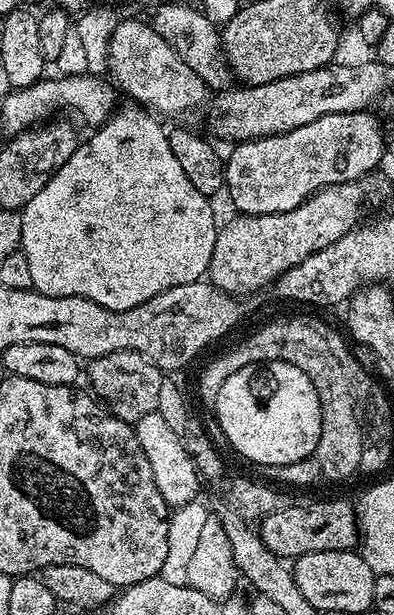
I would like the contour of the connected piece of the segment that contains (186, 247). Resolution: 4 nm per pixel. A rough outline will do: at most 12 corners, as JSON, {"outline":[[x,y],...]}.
{"outline":[[122,109],[20,213],[32,289],[126,311],[208,272],[213,202]]}

